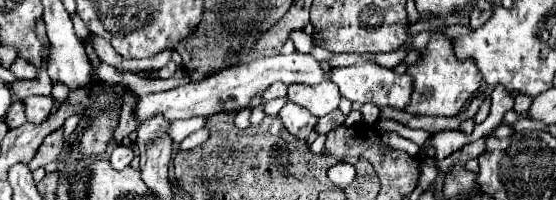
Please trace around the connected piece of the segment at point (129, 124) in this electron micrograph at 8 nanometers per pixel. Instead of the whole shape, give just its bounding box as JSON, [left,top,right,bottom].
[114,96,138,142]

